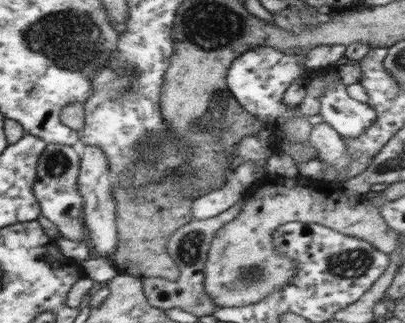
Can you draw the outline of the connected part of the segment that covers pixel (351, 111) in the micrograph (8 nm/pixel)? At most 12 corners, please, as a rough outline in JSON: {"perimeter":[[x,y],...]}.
{"perimeter":[[339,78],[325,82],[319,117],[344,138],[377,120]]}

